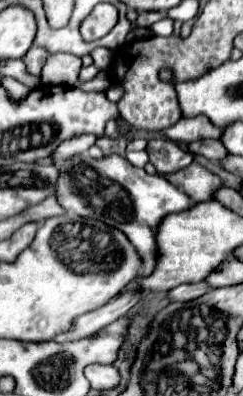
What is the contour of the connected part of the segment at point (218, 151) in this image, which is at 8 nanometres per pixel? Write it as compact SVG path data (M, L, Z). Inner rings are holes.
M201 139L201 141L193 141L193 143L189 143L187 145L189 147L189 151L193 153L193 155L203 155L203 157L207 157L207 159L217 159L217 161L221 161L223 157L225 157L225 147L221 145L221 143L217 143L215 139Z

